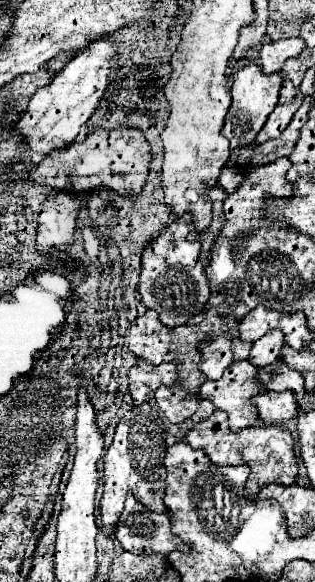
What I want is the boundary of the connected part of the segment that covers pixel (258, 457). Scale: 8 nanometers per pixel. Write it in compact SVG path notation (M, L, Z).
M214 410L210 418L196 424L186 436L184 442L188 442L192 448L202 448L208 458L218 464L248 464L250 466L250 478L246 482L246 492L256 494L258 486L264 484L280 484L280 486L292 486L298 482L298 458L296 458L296 440L292 430L288 430L282 424L272 426L254 426L242 432L230 432L228 430L228 416L222 410Z

